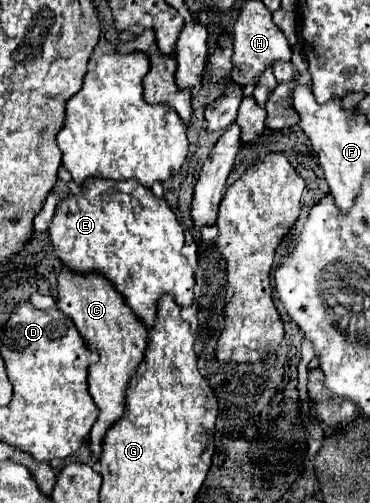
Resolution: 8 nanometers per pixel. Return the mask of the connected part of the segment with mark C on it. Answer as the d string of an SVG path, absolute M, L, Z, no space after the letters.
M62 270L58 276L58 308L74 320L86 346L96 350L100 356L100 360L92 364L88 372L88 390L100 410L100 416L90 430L88 446L98 460L102 454L104 434L126 412L126 390L146 354L148 330L144 330L144 326L132 318L132 312L128 306L124 306L124 298L120 298L120 294L116 294L112 286L104 282L104 278L76 278L76 274Z

